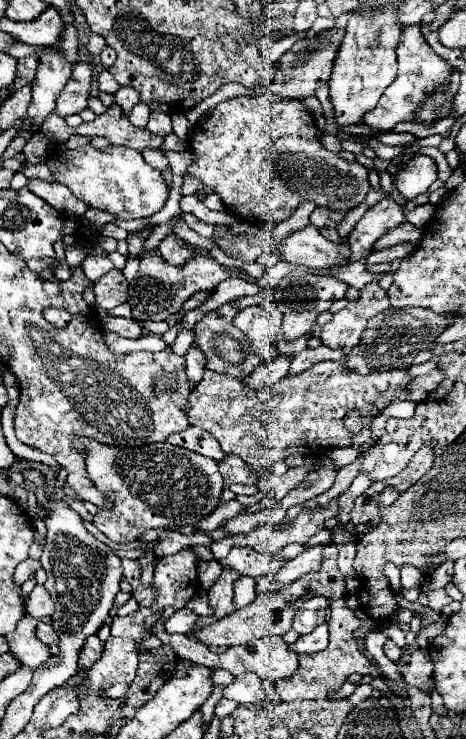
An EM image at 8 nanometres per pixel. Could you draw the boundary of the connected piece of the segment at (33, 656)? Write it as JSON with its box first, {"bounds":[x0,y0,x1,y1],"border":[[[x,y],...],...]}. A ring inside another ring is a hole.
{"bounds":[4,615,50,669],"border":[[[24,615],[20,623],[16,625],[16,631],[12,635],[4,635],[10,647],[10,653],[20,661],[20,665],[28,669],[38,669],[42,663],[50,659],[50,647],[40,643],[34,635],[38,625],[38,619]]]}

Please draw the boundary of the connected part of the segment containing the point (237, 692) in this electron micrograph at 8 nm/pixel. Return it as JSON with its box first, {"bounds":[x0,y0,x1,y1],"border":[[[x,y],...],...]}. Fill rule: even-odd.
{"bounds":[224,673,268,705],"border":[[[252,673],[238,675],[234,679],[234,683],[224,689],[224,697],[236,701],[238,705],[246,705],[246,703],[262,705],[268,701],[268,695],[266,695],[258,675],[252,675]]]}

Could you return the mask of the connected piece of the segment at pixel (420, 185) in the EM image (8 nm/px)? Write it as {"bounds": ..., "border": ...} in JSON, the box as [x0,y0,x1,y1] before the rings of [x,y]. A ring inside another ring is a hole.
{"bounds":[394,157,436,199],"border":[[[414,157],[394,175],[394,185],[404,199],[414,199],[428,191],[428,187],[436,181],[436,163],[430,157]]]}

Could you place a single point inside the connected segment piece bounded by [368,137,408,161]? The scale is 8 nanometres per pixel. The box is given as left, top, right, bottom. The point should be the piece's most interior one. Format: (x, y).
(383, 151)

